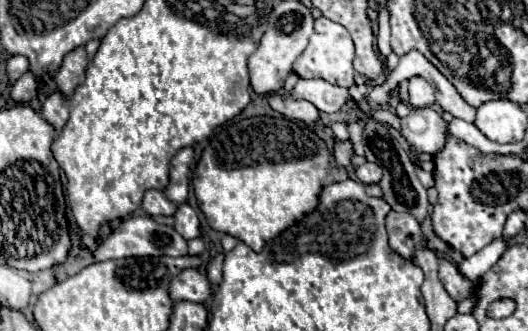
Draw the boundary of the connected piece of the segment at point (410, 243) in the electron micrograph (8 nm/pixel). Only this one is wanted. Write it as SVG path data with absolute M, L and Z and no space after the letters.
M391 211L387 215L387 233L389 233L391 249L405 259L413 259L415 245L421 239L419 223L415 221L415 217L409 213Z

